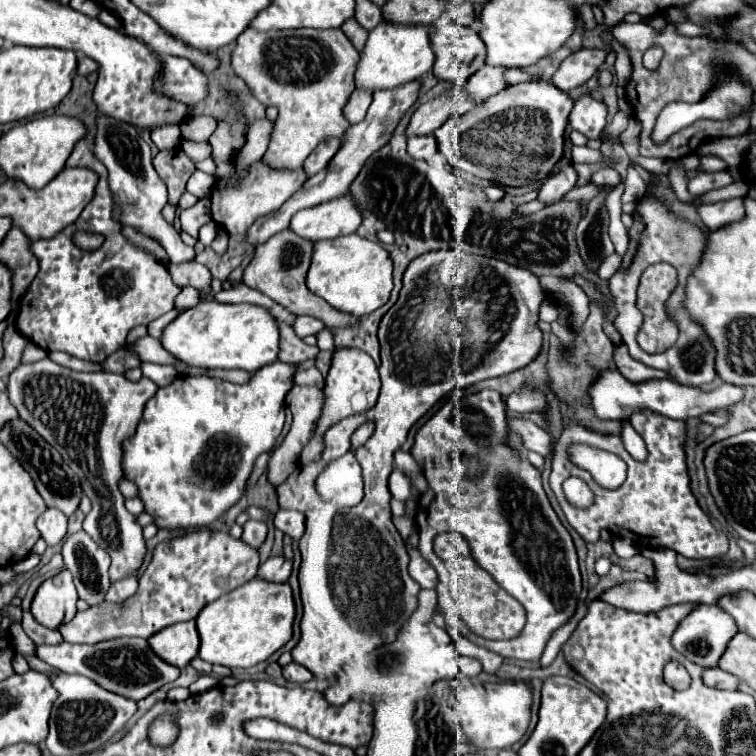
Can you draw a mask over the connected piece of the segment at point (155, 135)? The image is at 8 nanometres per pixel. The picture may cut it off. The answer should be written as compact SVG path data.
M164 125L153 129L150 136L159 150L172 149L179 145L181 131L179 125Z

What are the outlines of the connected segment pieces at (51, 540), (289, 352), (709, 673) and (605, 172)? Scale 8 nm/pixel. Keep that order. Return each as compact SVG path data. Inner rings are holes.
M48 507L44 515L40 515L36 527L48 545L56 545L66 537L66 523L68 523L68 517L62 511Z
M280 323L280 353L278 359L288 363L288 365L300 365L308 359L316 359L318 355L318 347L314 345L306 345L292 329L292 325L288 323Z
M710 667L704 669L702 679L708 687L716 687L716 689L736 689L738 687L738 679L726 671L722 671L720 667Z
M606 167L606 169L598 169L594 175L592 175L592 183L596 185L618 185L622 181L620 173L612 167Z

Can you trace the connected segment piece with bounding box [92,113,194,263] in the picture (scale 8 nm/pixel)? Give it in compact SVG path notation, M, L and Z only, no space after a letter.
M98 113L92 153L108 169L108 183L110 183L110 189L114 193L116 209L118 209L118 205L124 205L124 209L118 211L118 219L124 225L138 227L142 233L158 239L162 243L162 247L166 249L166 253L170 257L170 263L188 263L188 261L192 261L194 259L194 249L184 245L178 231L162 219L160 211L168 203L166 185L162 183L162 179L154 171L150 147L144 143L144 139L138 135L138 131L126 121L120 121L120 119L110 117L106 113Z

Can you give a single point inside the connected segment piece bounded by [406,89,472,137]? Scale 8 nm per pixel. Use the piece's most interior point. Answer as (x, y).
(427, 118)

